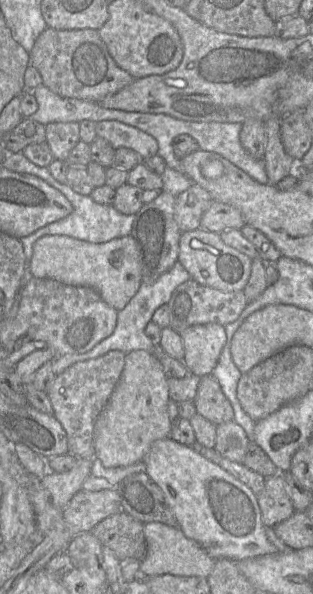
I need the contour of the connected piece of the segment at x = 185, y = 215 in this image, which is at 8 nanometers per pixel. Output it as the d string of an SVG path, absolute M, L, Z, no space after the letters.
M198 184L176 196L175 220L182 232L201 228L201 217L214 202L211 195Z

